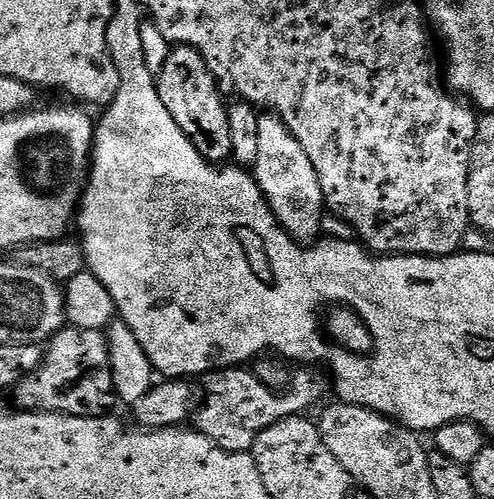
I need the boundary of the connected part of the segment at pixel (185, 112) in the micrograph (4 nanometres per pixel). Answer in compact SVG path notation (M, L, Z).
M176 45L169 51L172 52L165 57L160 71L158 67L158 78L156 80L156 88L162 97L162 105L166 105L166 110L170 112L170 117L174 117L178 129L182 129L182 133L186 133L190 137L194 149L198 149L198 153L202 153L204 160L217 165L227 164L232 159L230 121L228 120L226 99L220 88L216 86L214 73L210 73L208 63L202 57L202 53L198 53L192 47Z

